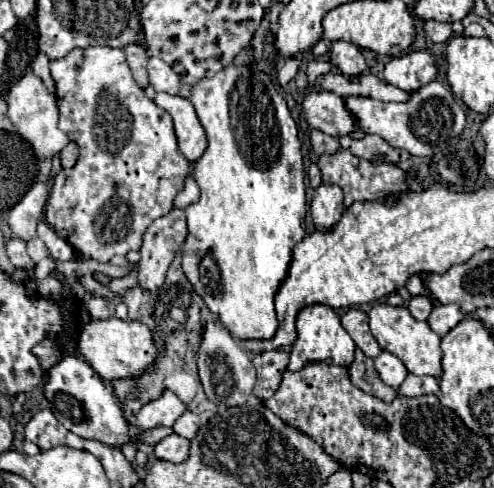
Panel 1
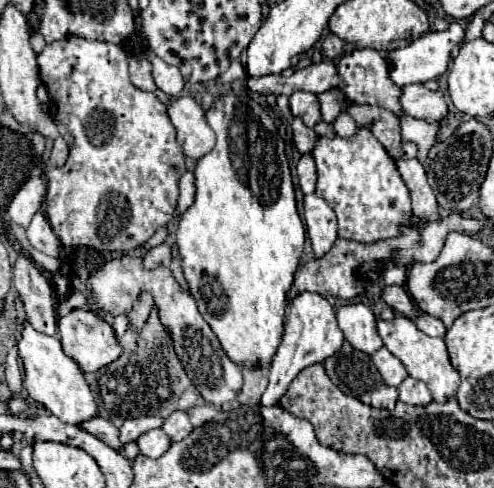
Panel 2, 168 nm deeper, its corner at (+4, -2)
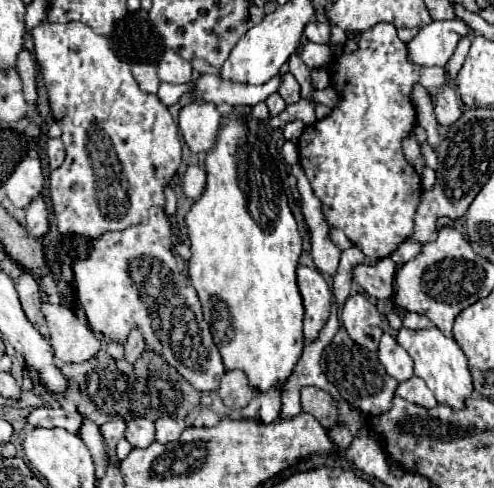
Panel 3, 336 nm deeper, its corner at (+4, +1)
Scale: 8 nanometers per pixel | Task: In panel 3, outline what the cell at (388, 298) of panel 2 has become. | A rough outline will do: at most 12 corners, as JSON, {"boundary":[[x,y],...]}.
{"boundary":[[396,263],[356,265],[358,281],[370,297],[392,299]]}

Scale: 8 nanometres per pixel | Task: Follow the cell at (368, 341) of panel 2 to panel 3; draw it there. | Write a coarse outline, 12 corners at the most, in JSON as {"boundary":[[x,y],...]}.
{"boundary":[[348,297],[340,319],[352,341],[378,349],[384,319],[366,297]]}

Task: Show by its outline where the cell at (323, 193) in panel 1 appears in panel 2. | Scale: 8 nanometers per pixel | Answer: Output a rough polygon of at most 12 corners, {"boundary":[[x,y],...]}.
{"boundary":[[304,196],[304,222],[316,258],[334,244],[336,214],[316,196]]}

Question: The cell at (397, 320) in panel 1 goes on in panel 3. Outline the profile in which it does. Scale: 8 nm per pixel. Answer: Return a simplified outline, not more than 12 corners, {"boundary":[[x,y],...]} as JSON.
{"boundary":[[402,327],[412,357],[438,403],[462,409],[472,377],[466,355],[436,327]]}

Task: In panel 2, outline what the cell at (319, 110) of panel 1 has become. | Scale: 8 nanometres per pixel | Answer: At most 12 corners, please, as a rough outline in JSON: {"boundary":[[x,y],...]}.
{"boundary":[[294,92],[290,110],[304,124],[320,122],[320,106],[310,92]]}

